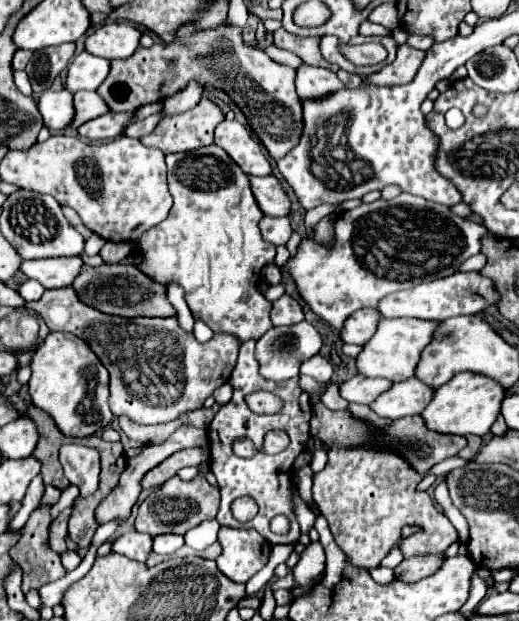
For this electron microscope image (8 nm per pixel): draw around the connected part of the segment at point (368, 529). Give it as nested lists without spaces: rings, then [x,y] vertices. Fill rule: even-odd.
[[[364,444],[364,446],[354,446],[354,448],[342,448],[342,446],[326,446],[328,452],[328,462],[324,470],[320,470],[314,476],[314,486],[312,486],[312,498],[320,508],[320,514],[328,520],[330,530],[334,534],[336,544],[344,550],[348,560],[354,566],[360,566],[364,570],[372,570],[380,564],[380,560],[394,548],[398,546],[404,558],[418,556],[418,554],[440,554],[446,552],[446,548],[458,540],[458,534],[454,534],[454,526],[450,520],[434,506],[432,498],[426,492],[418,492],[418,484],[422,476],[392,448],[382,448],[376,444]],[[404,526],[422,526],[422,532],[416,532],[408,538],[402,538],[402,528]]]

